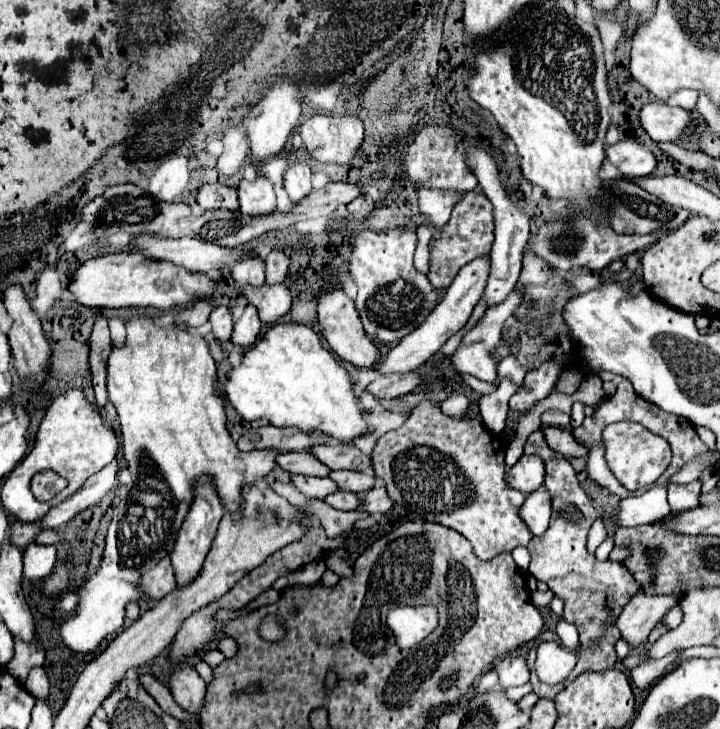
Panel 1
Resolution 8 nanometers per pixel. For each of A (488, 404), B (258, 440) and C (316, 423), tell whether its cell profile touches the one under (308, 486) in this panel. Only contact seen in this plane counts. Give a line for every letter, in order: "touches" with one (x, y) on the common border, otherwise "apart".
A: apart
B: apart
C: apart

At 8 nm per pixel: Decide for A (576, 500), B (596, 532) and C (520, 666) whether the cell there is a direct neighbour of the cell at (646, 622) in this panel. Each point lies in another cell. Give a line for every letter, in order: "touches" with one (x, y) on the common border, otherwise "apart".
A: touches (620, 612)
B: apart
C: apart

